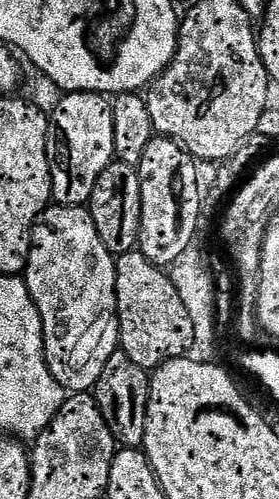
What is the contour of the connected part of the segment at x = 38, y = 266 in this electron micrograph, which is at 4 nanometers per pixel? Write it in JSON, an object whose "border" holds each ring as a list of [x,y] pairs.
{"border":[[[52,204],[42,211],[32,227],[31,251],[23,274],[42,321],[44,355],[48,369],[64,389],[73,393],[92,390],[100,370],[78,369],[79,360],[89,361],[95,352],[96,366],[102,367],[119,345],[117,313],[117,264],[114,254],[101,241],[91,212],[86,206],[68,207]]]}

